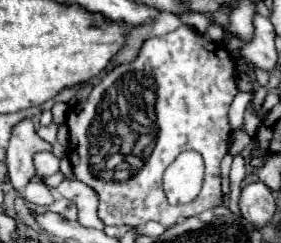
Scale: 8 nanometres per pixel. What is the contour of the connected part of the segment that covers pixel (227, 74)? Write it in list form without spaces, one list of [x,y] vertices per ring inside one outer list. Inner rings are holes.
[[[183,25],[167,35],[147,39],[137,57],[131,63],[117,65],[109,71],[99,85],[93,87],[85,101],[79,101],[69,107],[65,125],[69,127],[69,159],[73,163],[75,177],[89,187],[93,187],[99,195],[99,219],[105,225],[129,225],[141,227],[147,221],[157,221],[165,227],[171,227],[179,217],[193,217],[207,209],[213,209],[223,203],[221,197],[221,181],[219,181],[219,165],[227,155],[231,125],[229,125],[229,105],[233,97],[239,93],[237,89],[237,65],[235,57],[215,41],[207,41],[203,35]],[[119,123],[125,123],[133,135],[141,139],[135,143],[131,153],[123,153],[121,139],[113,139],[113,135],[123,135],[125,127],[119,131]],[[193,149],[201,153],[205,161],[205,181],[199,197],[189,205],[171,205],[163,193],[161,177],[171,165],[171,161],[181,153]]]

